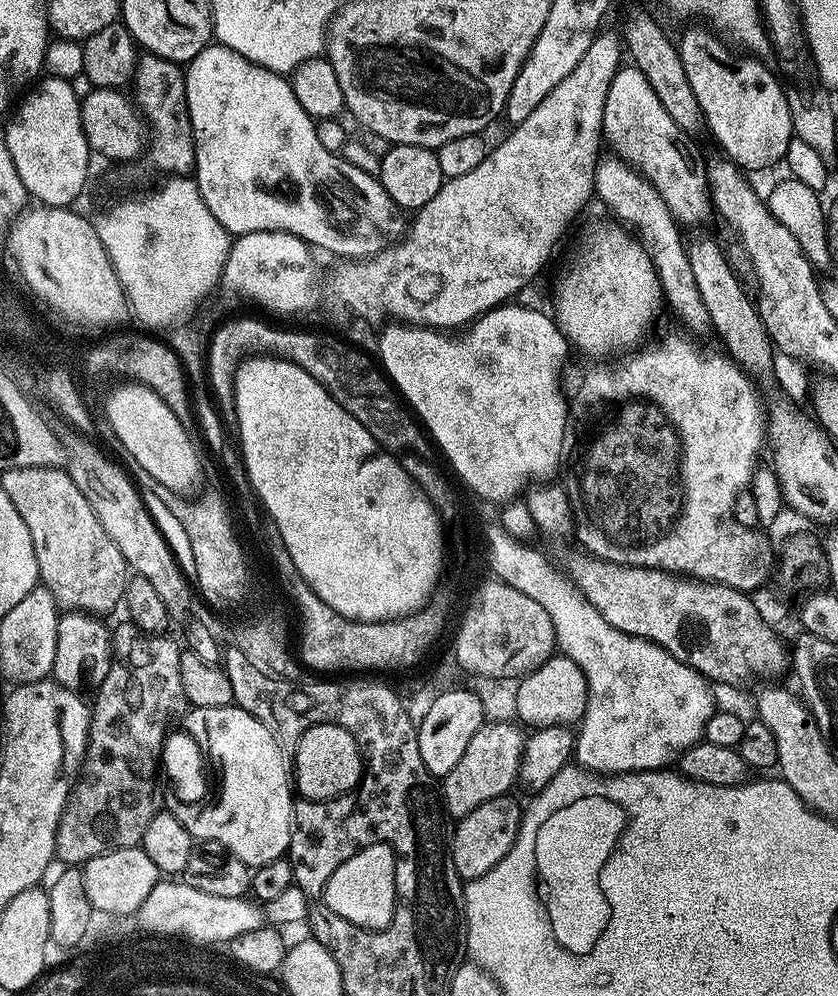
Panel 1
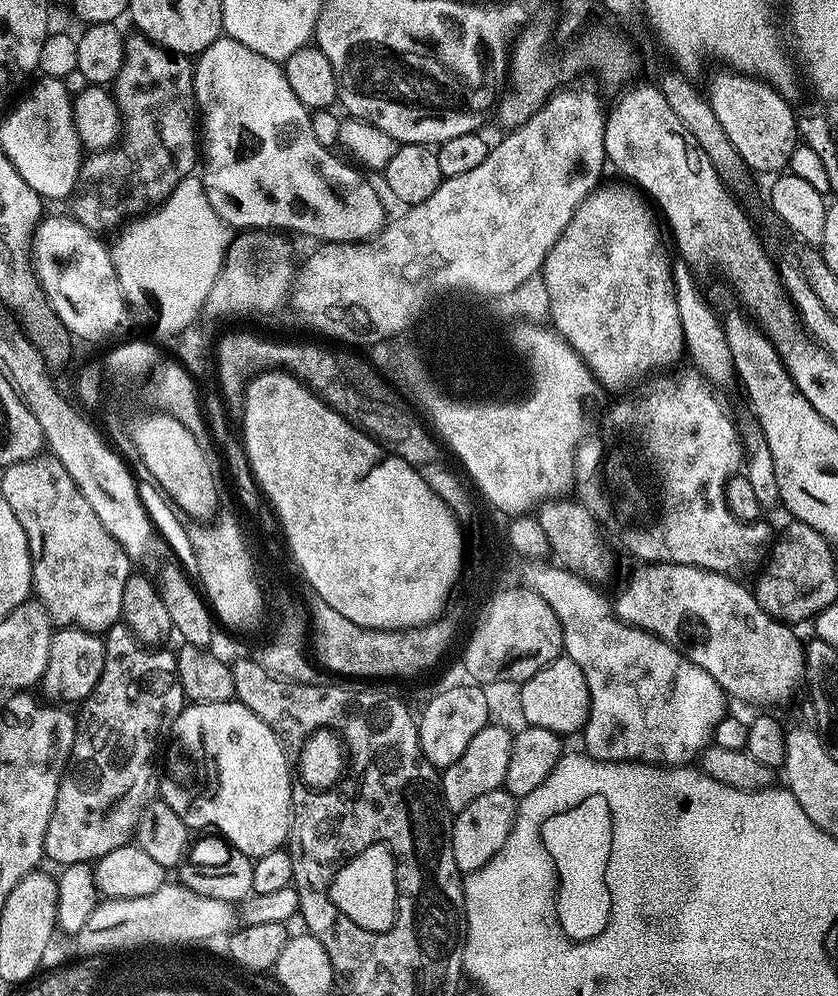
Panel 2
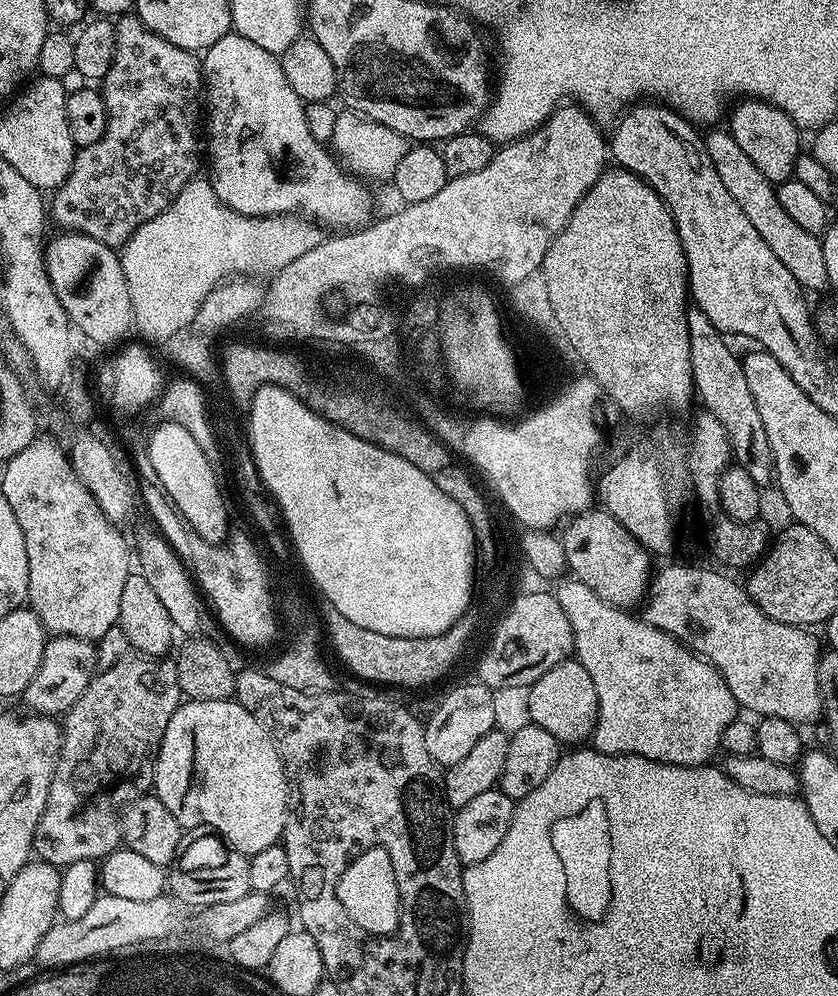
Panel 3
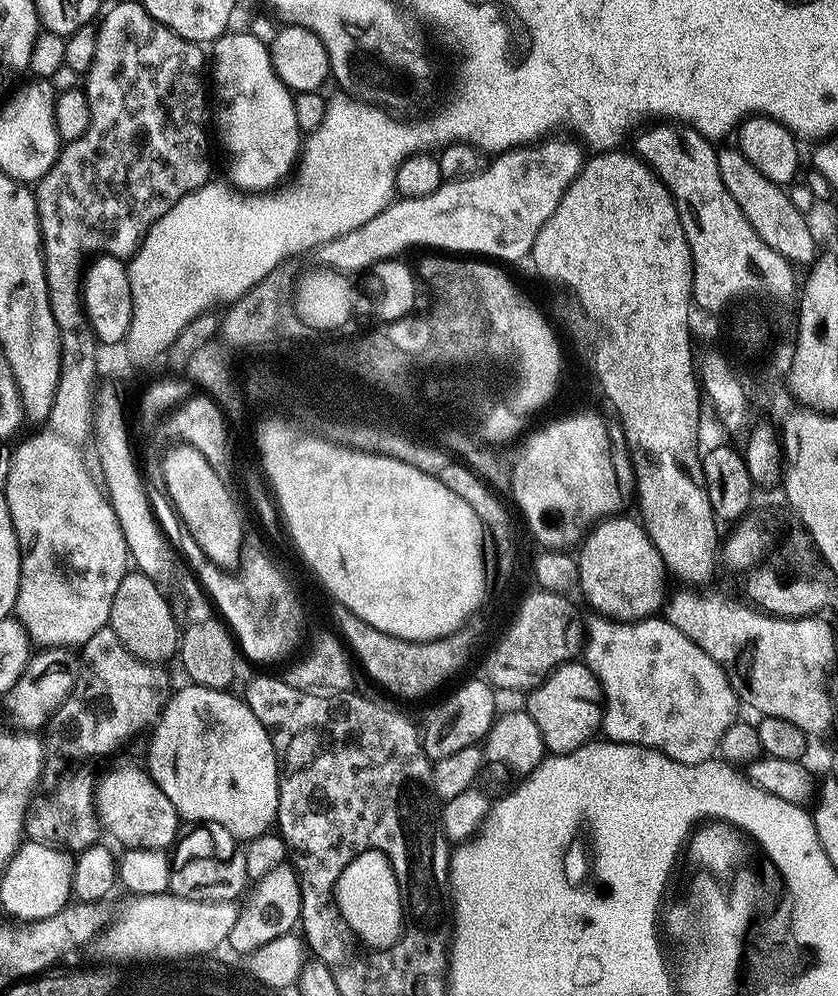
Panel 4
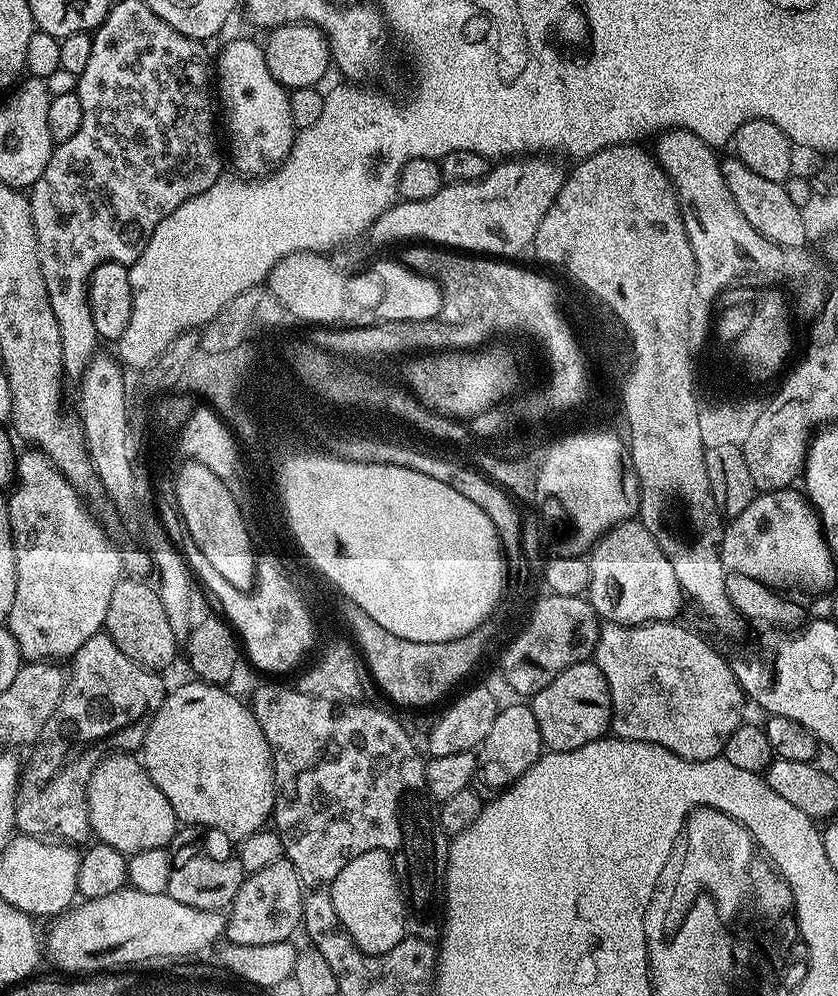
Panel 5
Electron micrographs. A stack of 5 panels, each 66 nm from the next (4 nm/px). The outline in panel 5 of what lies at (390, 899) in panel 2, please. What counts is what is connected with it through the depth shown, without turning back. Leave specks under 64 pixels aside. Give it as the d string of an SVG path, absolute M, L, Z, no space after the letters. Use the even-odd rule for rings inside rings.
M382 850L367 851L352 859L330 885L337 921L360 952L367 956L388 953L406 935L406 902L392 856Z

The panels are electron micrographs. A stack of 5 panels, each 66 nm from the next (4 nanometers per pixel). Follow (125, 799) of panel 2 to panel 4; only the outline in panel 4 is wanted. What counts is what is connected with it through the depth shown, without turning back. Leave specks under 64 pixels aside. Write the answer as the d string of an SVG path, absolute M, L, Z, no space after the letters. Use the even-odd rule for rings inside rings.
M110 627L98 630L94 638L82 645L82 667L74 690L46 725L46 759L38 787L40 793L33 799L32 806L28 809L28 820L24 824L24 835L28 840L48 844L51 848L63 848L72 854L79 854L97 843L98 824L95 819L86 821L81 828L72 828L71 818L64 816L63 810L56 805L62 800L60 791L66 780L64 771L71 766L72 760L96 760L99 756L108 756L111 752L118 751L123 744L130 743L135 736L142 735L144 731L145 735L155 728L162 710L168 705L170 695L168 676L164 670L159 664L147 664L145 660L139 660L134 654L130 654L130 650L126 650L126 646L118 642L118 634L114 634Z

